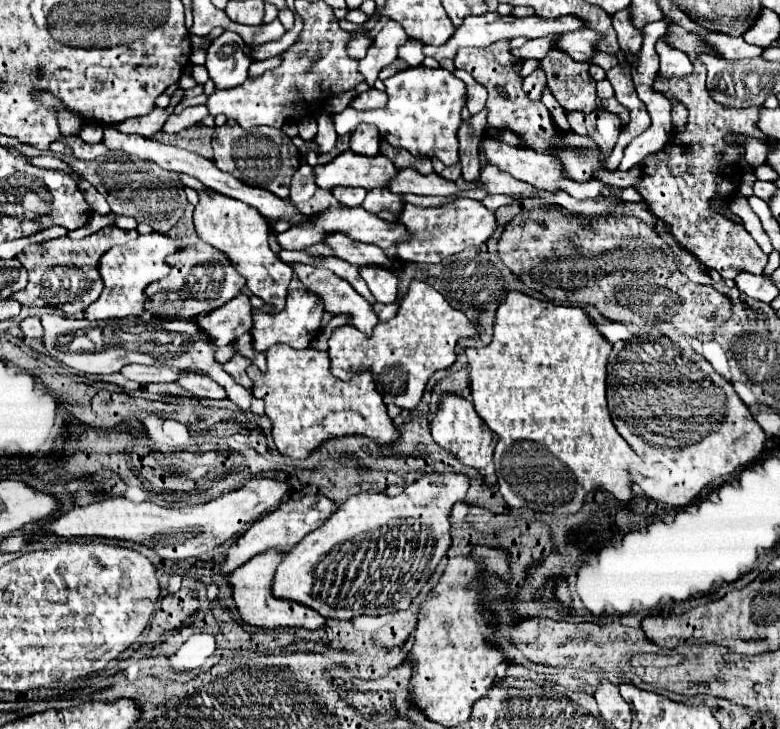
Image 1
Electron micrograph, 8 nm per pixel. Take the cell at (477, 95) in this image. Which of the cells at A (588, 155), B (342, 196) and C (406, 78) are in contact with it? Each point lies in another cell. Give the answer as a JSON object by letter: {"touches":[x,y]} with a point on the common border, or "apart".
{"A":{"touches":[478,82]},"B":"apart","C":{"touches":[465,86]}}

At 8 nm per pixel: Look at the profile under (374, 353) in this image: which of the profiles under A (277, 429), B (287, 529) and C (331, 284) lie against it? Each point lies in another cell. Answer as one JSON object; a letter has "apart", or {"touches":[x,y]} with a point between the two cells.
{"A":{"touches":[355,374]},"B":"apart","C":{"touches":[363,332]}}

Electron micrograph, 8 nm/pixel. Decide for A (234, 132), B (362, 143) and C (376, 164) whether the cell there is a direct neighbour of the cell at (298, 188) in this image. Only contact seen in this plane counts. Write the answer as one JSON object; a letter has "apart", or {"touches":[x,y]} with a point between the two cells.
{"A":{"touches":[291,178]},"B":"apart","C":{"touches":[314,178]}}

